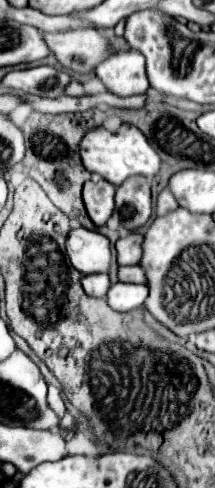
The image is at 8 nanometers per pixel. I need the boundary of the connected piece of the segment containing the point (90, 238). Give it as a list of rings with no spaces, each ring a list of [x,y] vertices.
[[[74,228],[68,234],[66,250],[74,268],[78,268],[84,276],[98,274],[110,270],[112,250],[110,240],[98,232],[86,228]]]

